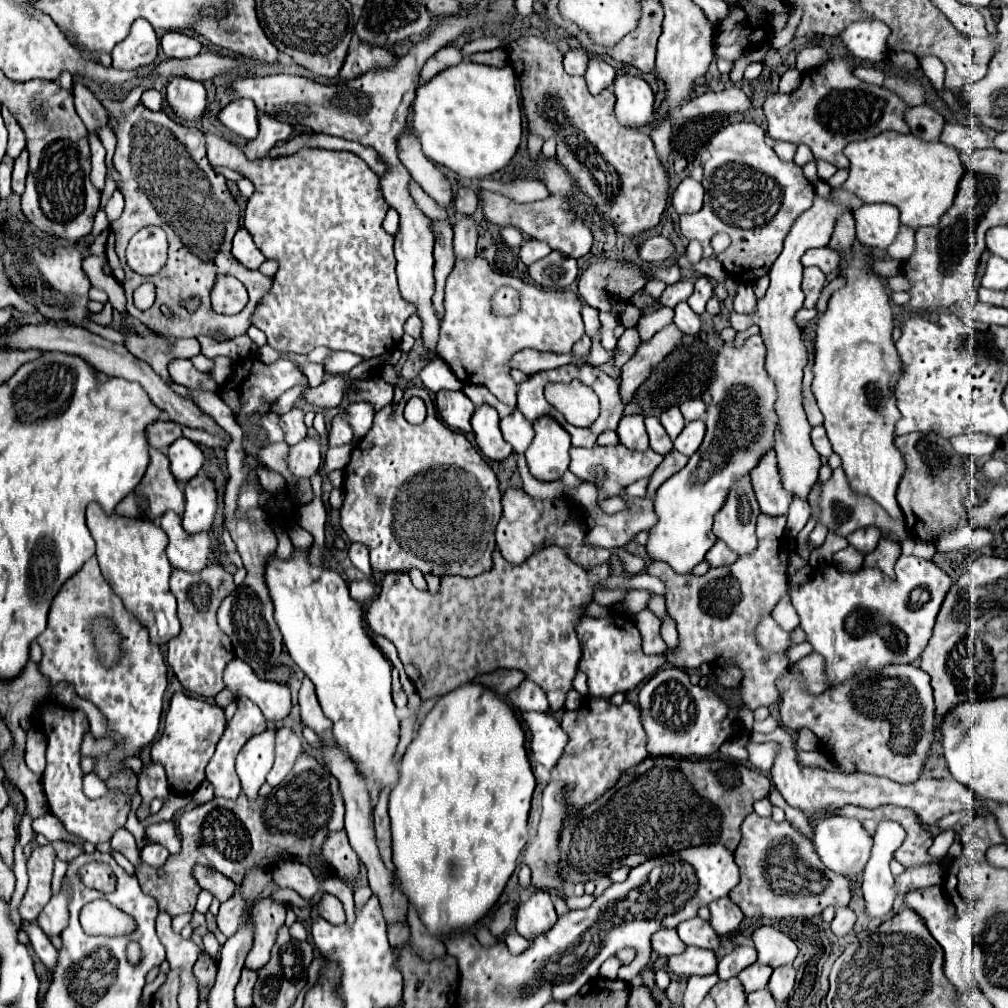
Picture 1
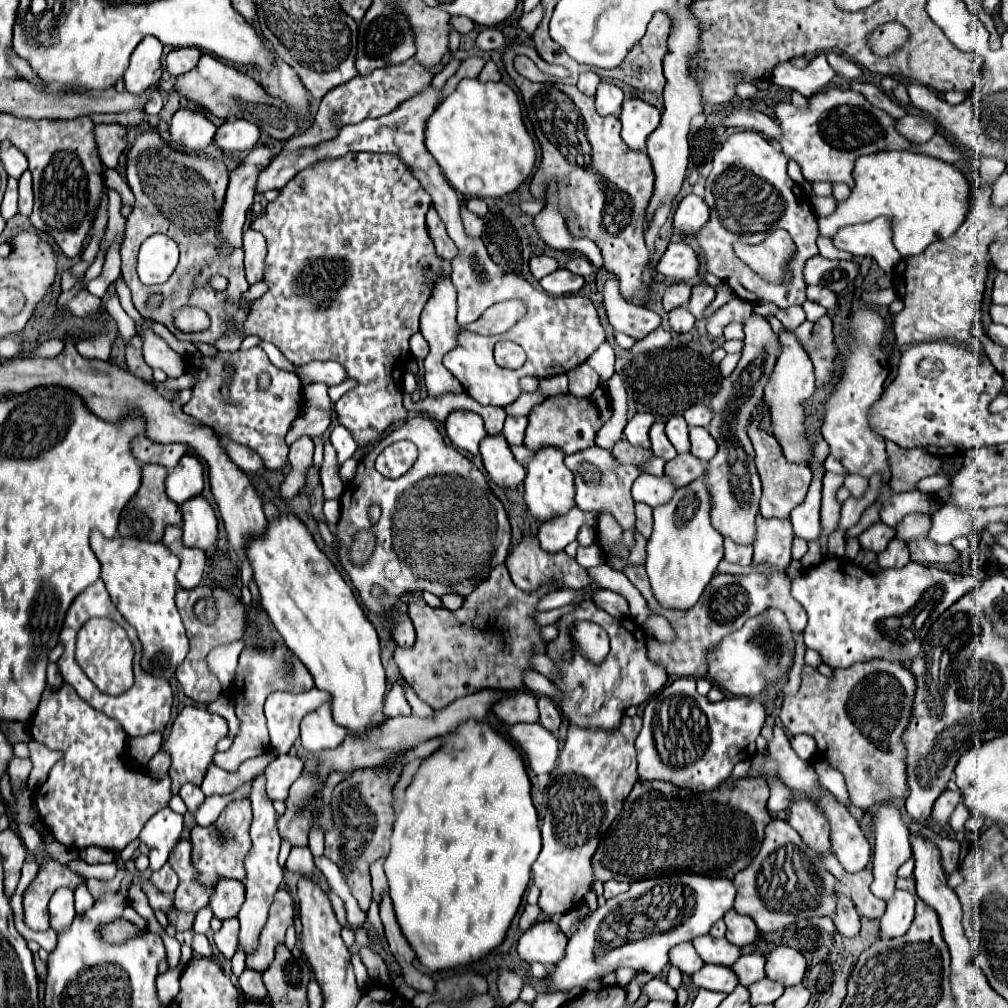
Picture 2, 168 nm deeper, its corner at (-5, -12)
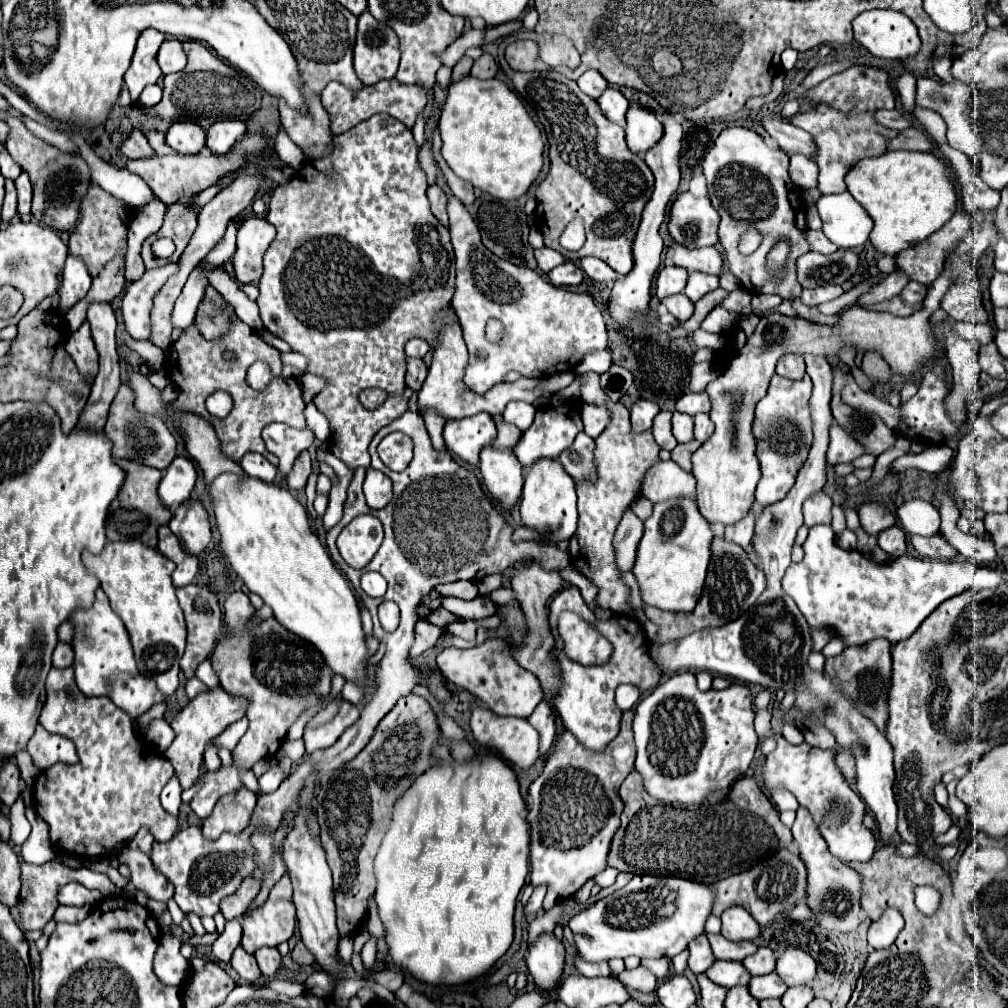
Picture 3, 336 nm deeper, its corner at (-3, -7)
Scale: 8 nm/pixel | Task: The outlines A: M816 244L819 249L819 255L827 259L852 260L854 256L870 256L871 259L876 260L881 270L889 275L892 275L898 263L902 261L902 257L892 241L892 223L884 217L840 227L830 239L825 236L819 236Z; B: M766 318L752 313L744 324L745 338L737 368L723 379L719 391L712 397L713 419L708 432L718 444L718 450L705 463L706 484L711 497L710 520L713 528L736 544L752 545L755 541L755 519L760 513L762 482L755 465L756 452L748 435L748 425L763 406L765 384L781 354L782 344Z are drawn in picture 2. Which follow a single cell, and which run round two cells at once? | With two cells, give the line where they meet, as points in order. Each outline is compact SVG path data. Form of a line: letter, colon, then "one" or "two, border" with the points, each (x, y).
A: two, border (830, 238), (831, 243), (836, 248), (847, 251), (853, 256)
B: one

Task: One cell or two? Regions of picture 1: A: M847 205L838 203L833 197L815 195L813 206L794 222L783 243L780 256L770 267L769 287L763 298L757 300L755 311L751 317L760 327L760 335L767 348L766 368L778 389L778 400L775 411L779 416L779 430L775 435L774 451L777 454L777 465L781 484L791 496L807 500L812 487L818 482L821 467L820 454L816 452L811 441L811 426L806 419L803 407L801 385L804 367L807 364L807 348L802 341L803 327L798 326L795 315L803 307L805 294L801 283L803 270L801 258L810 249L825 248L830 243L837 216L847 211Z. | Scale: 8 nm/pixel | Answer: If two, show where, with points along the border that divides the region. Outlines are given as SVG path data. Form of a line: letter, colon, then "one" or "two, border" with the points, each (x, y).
A: one

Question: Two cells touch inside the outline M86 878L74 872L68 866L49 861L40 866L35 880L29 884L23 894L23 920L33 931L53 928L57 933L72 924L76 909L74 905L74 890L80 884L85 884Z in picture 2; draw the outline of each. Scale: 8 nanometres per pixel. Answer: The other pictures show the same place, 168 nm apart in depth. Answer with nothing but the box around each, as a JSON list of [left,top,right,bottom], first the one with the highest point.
[[23,861,86,931],[48,888,76,933]]

